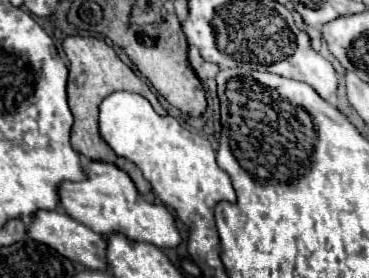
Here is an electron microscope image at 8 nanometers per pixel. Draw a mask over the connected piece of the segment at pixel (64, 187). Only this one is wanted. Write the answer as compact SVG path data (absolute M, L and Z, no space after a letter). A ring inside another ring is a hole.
M90 161L86 167L86 175L88 179L80 183L66 181L60 185L60 207L70 217L106 237L122 233L130 241L152 243L160 249L174 249L180 245L182 237L172 213L164 205L142 205L142 195L134 187L132 179L116 165Z

